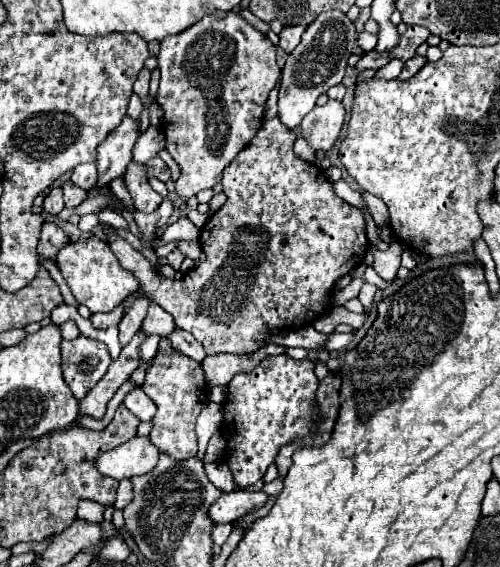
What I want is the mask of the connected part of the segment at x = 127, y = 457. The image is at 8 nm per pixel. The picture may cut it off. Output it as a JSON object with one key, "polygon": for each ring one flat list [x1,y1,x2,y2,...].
{"polygon":[[136,436,118,448,98,456,96,466,104,476,116,480,132,478,144,472,150,472,156,466,158,448,150,442,148,436]]}

